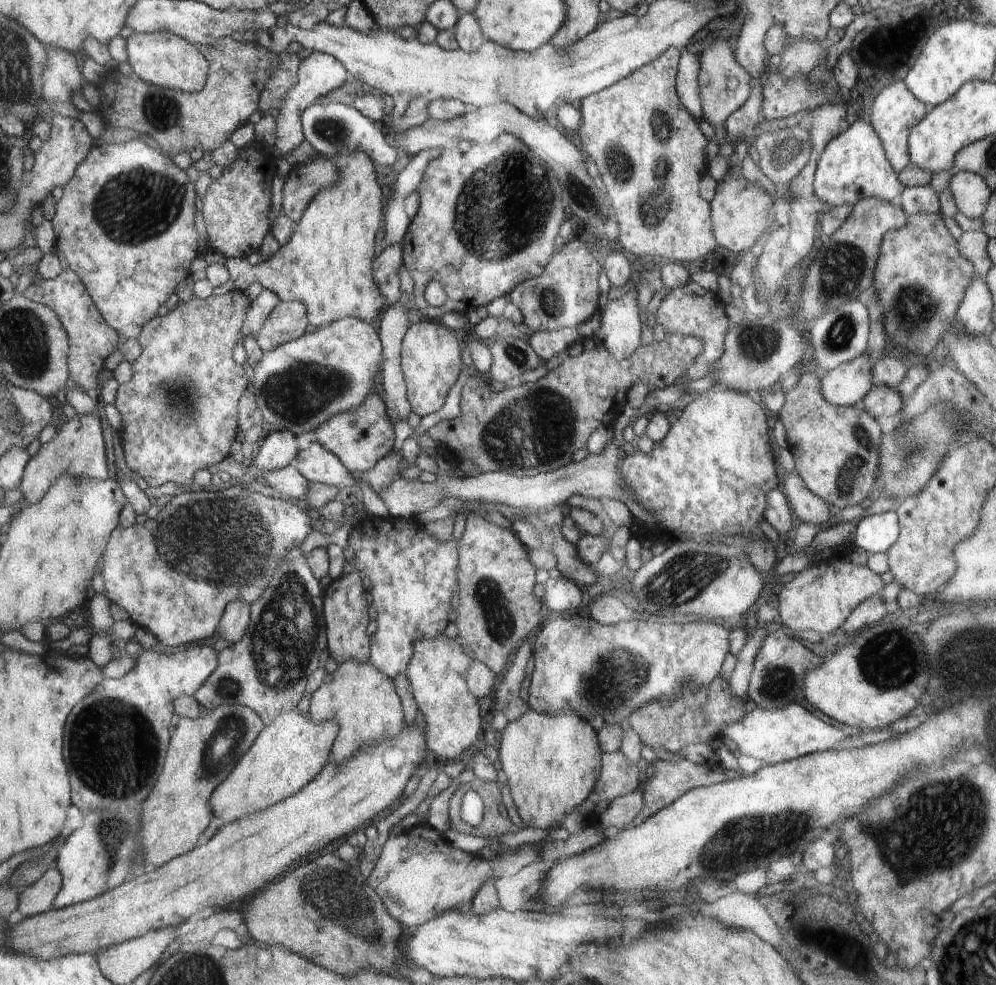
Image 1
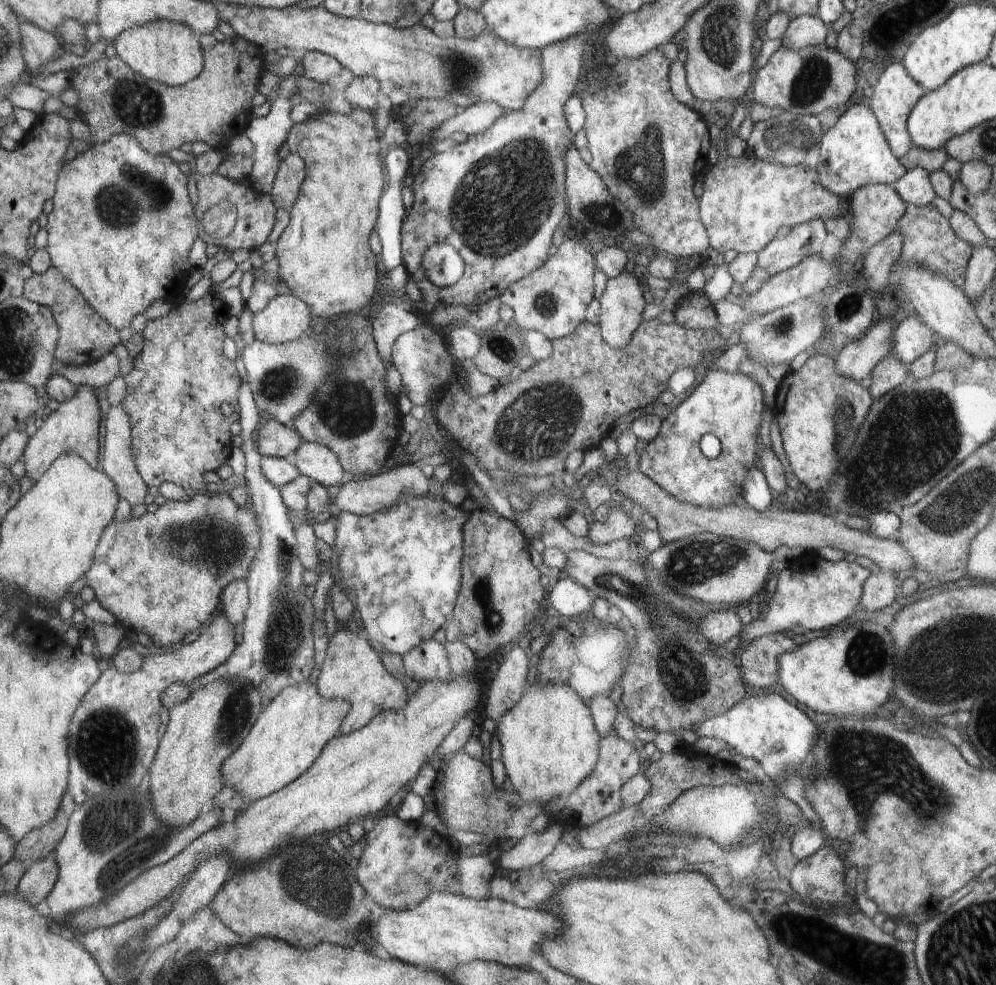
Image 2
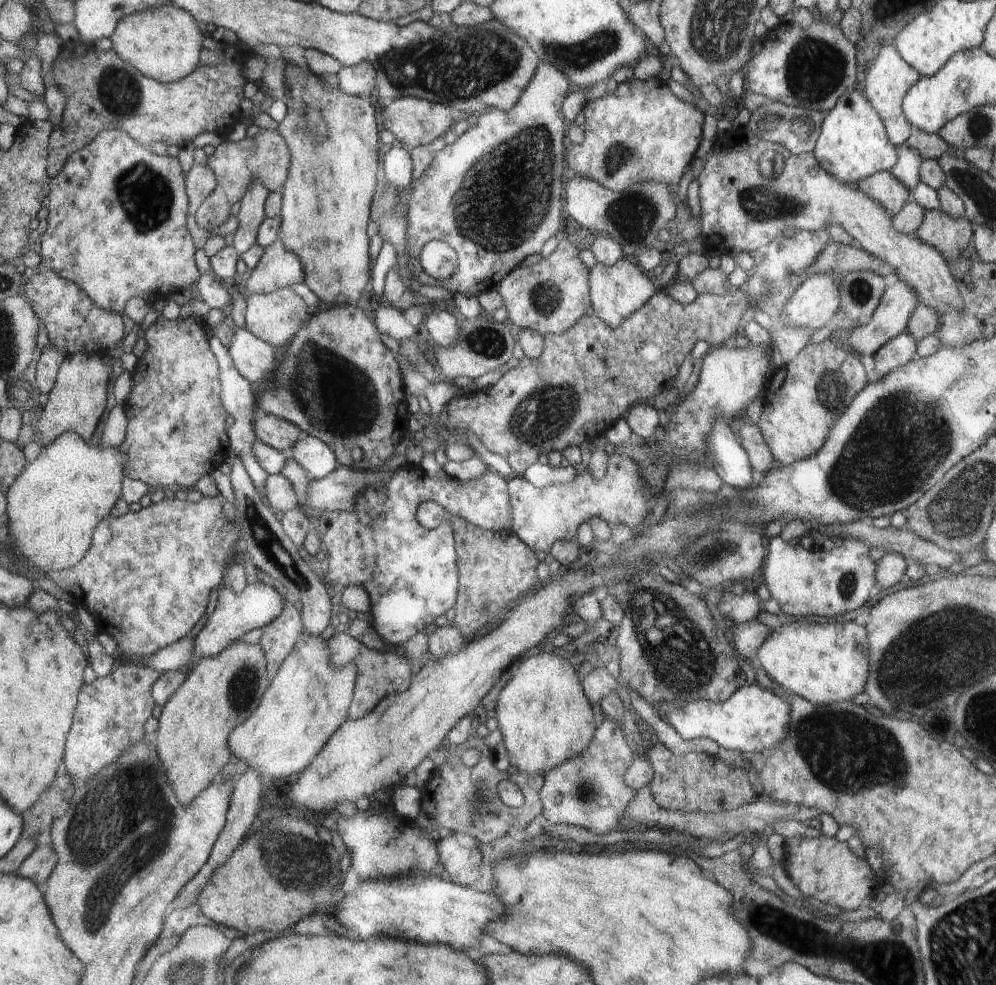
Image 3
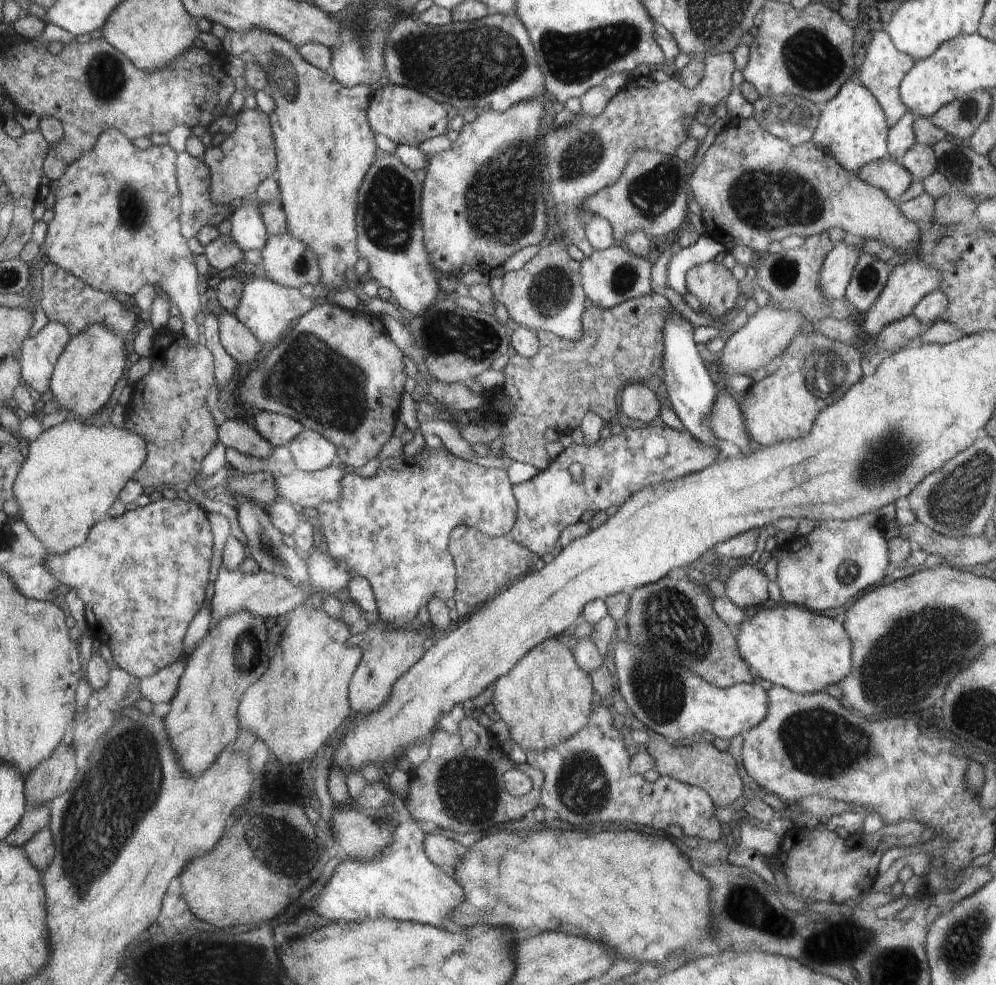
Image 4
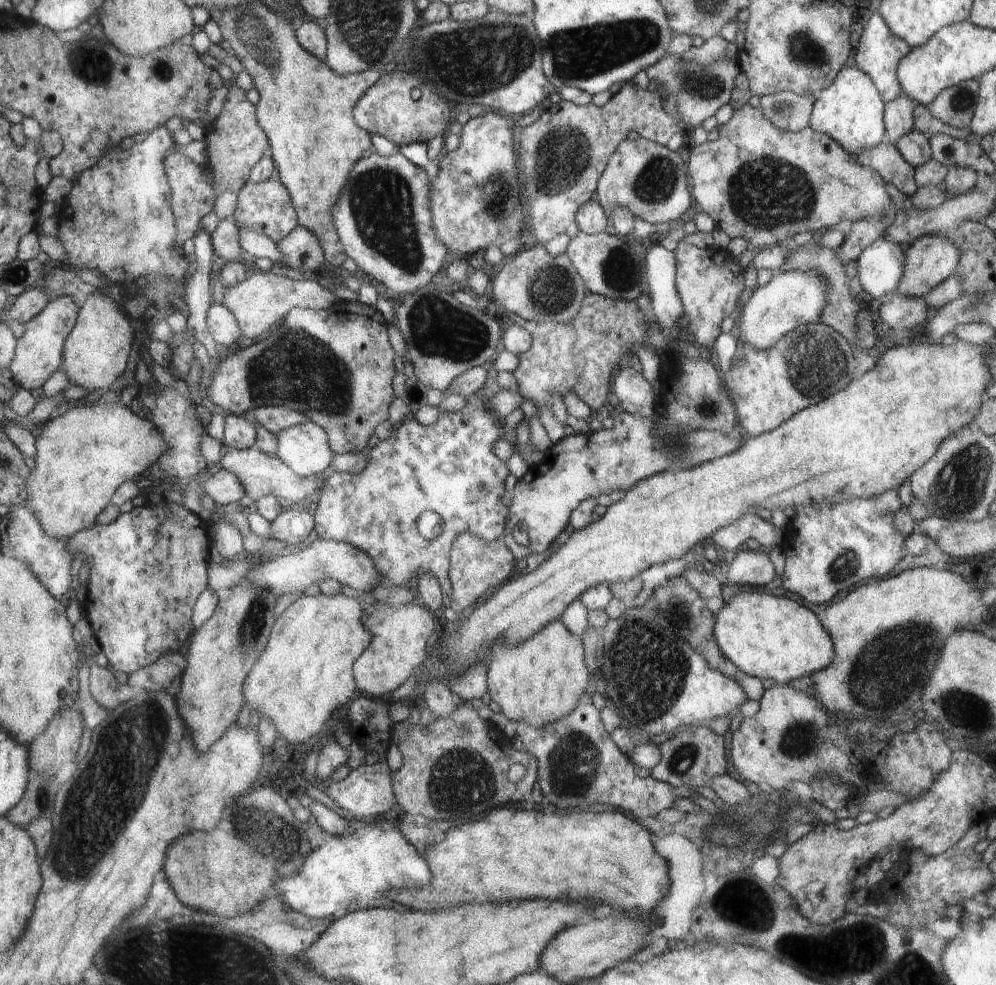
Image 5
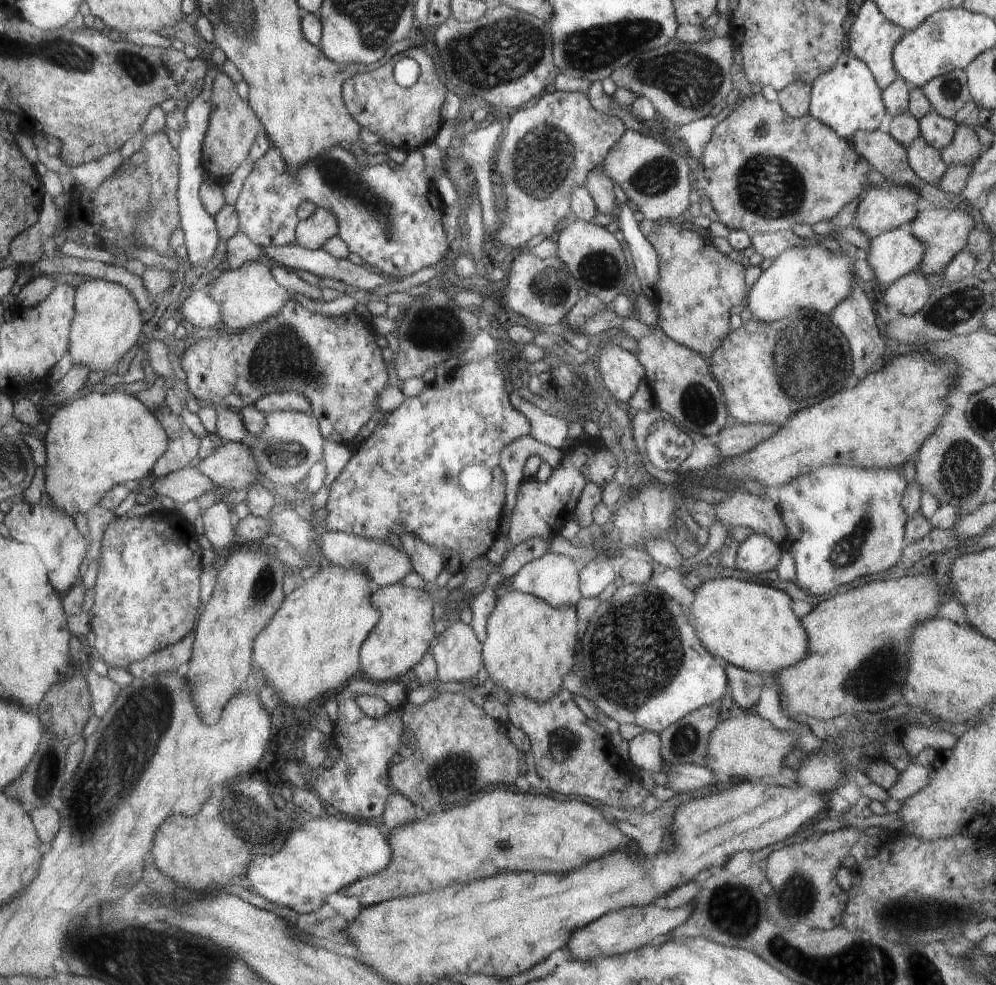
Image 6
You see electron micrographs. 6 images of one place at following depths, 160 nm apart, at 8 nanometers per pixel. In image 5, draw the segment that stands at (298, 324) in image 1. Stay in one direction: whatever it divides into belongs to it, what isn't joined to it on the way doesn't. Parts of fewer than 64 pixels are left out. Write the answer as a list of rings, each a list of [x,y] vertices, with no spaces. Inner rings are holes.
[[[251,268],[250,274],[236,286],[228,288],[224,293],[222,305],[233,313],[241,328],[244,341],[254,341],[262,336],[274,322],[289,315],[295,307],[313,310],[328,310],[338,302],[329,288],[321,286],[314,277],[310,280],[290,279],[286,275],[272,274],[272,271],[260,271]]]

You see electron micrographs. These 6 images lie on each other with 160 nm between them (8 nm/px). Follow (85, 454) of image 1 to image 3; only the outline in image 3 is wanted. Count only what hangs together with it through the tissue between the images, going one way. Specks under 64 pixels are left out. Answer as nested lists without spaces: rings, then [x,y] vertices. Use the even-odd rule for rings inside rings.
[[[76,354],[64,358],[57,372],[56,387],[49,392],[43,413],[34,420],[35,438],[40,444],[47,447],[67,432],[76,433],[83,441],[90,444],[96,424],[100,422],[106,410],[106,400],[108,400],[106,390],[108,390],[110,367],[112,367],[110,362],[94,354],[84,354],[84,356]]]

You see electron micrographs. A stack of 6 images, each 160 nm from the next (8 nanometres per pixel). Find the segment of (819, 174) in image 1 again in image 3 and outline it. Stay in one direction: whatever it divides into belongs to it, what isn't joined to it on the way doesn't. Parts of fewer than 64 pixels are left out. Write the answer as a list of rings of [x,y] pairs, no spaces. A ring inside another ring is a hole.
[[[851,89],[828,112],[821,125],[813,151],[822,168],[833,173],[843,184],[857,186],[874,172],[892,171],[897,165],[896,146],[888,139],[880,114],[862,91]]]

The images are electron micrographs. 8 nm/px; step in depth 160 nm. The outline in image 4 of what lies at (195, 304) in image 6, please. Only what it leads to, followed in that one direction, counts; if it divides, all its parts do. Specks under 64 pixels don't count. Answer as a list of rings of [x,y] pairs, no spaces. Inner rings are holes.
[[[225,310],[218,318],[219,338],[226,353],[238,364],[258,361],[265,347],[260,344],[244,322]]]

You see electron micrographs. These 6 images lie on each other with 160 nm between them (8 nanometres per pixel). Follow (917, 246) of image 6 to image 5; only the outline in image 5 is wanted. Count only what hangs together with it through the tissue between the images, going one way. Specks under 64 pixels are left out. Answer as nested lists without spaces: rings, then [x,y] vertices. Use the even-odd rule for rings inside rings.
[[[878,238],[859,256],[856,262],[857,277],[863,291],[877,303],[895,292],[905,274],[905,248]]]

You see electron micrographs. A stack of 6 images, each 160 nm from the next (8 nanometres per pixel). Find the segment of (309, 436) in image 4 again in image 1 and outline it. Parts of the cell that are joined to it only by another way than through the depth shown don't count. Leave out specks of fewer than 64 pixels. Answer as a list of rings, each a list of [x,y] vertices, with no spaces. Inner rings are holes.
[[[318,441],[301,450],[294,466],[311,483],[324,483],[337,489],[357,484],[345,463]]]

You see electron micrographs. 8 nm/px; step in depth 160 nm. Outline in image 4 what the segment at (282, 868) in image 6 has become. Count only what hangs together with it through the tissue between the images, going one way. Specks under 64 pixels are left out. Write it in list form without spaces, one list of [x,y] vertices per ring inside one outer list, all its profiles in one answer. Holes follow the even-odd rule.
[[[416,820],[408,822],[396,822],[394,834],[392,834],[392,844],[384,852],[384,856],[374,858],[374,860],[354,860],[349,858],[342,860],[336,867],[328,882],[318,893],[318,904],[313,905],[316,913],[321,917],[338,922],[362,922],[368,918],[394,918],[394,920],[412,920],[412,922],[422,922],[422,924],[432,924],[432,926],[442,926],[446,916],[454,911],[454,908],[465,903],[465,892],[444,870],[438,869],[428,854],[425,853],[425,834],[418,828]]]

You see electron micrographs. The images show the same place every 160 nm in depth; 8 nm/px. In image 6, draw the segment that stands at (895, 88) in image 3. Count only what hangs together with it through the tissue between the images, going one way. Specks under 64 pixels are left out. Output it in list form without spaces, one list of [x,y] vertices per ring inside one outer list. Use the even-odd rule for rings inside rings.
[[[865,1],[863,3],[854,24],[852,24],[849,37],[850,50],[852,50],[854,57],[858,57],[866,64],[870,64],[870,68],[874,68],[874,72],[878,72],[877,85],[881,91],[888,88],[899,77],[896,72],[896,65],[893,63],[893,52],[905,33],[903,28],[890,22],[884,16],[874,1]]]

